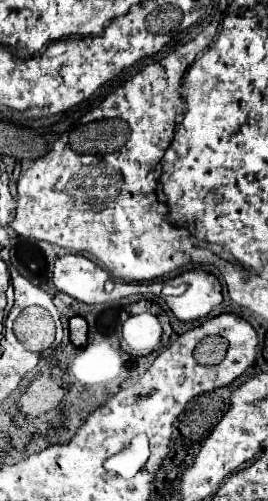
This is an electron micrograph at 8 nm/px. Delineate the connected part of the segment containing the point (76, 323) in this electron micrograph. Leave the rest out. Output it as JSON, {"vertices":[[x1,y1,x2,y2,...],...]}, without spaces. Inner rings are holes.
{"vertices":[[72,317,70,319,70,339,76,347,84,347,86,345,86,337,88,335,88,325,82,317]]}

